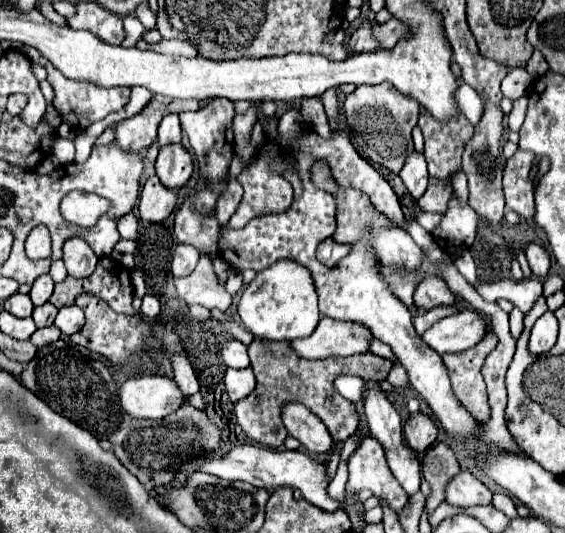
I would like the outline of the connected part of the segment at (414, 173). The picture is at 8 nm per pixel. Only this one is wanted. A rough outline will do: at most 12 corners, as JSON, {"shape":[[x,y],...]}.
{"shape":[[422,153],[408,155],[400,177],[414,199],[428,187]]}

